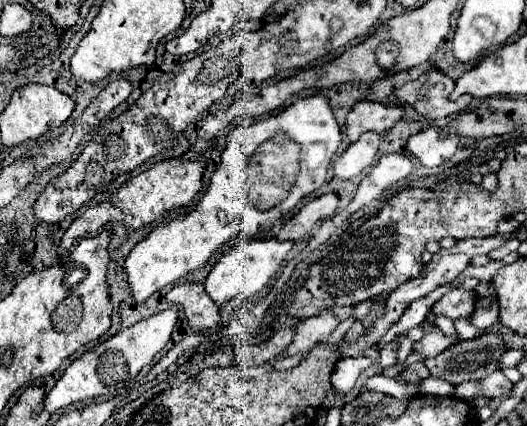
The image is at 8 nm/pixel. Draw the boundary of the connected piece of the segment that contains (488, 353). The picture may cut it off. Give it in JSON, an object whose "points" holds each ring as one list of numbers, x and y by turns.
{"points":[[485,331,483,335,479,335,477,339,469,339,469,341,459,341,455,345,451,345,447,351,443,351,441,355,437,357,431,357,425,361,427,369,431,371,433,377,439,377,439,379,445,379,449,381,451,385,459,385,459,383,465,383,465,381,475,381,475,379,483,379,487,375,491,375,493,371,499,369,499,359,501,355,507,351,509,347,505,345,505,341,495,335,495,333,489,333]]}

